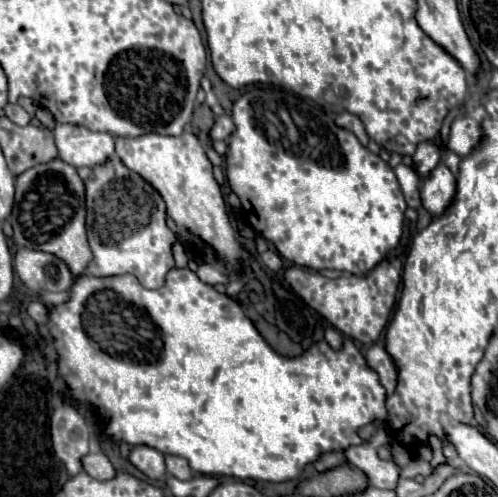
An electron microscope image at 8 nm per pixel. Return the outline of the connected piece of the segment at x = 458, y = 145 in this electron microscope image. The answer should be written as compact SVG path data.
M460 116L454 120L450 128L450 138L448 138L448 150L456 152L460 158L468 156L476 144L480 144L480 122L470 118L470 116Z

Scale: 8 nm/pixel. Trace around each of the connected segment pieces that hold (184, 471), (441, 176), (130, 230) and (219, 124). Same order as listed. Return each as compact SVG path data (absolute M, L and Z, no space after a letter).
M166 456L166 470L176 476L178 480L190 480L192 478L192 470L188 466L188 462L180 456Z
M438 164L422 182L420 188L422 206L432 216L440 216L440 212L448 208L448 200L452 200L452 192L456 192L456 178L444 164Z
M118 156L94 168L94 180L86 182L86 230L94 258L88 264L92 276L134 274L146 288L162 288L166 272L174 268L174 232L166 226L162 196L138 174L132 174Z
M218 116L216 120L214 120L214 126L210 128L210 138L212 140L228 140L230 138L230 134L232 134L232 130L234 130L234 122L232 122L232 118L230 116Z

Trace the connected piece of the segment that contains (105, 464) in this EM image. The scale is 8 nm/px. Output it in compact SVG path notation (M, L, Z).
M102 452L86 454L82 458L82 466L84 466L84 472L88 472L96 480L110 480L116 476L114 466L110 464L110 460Z

